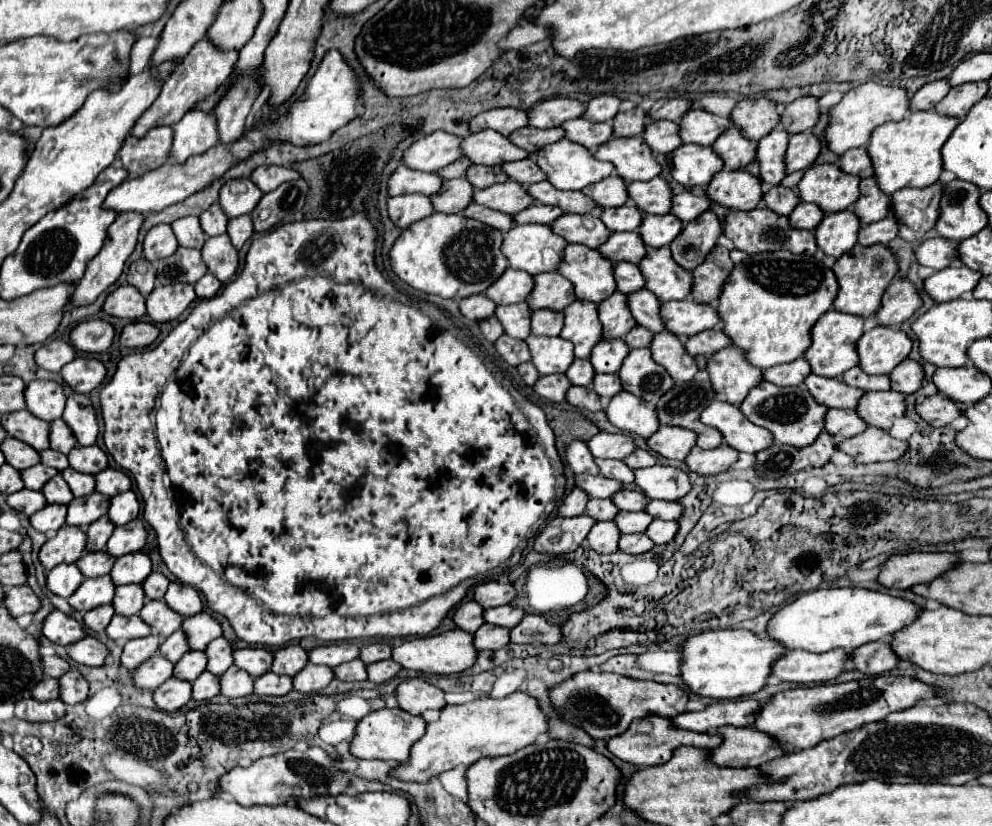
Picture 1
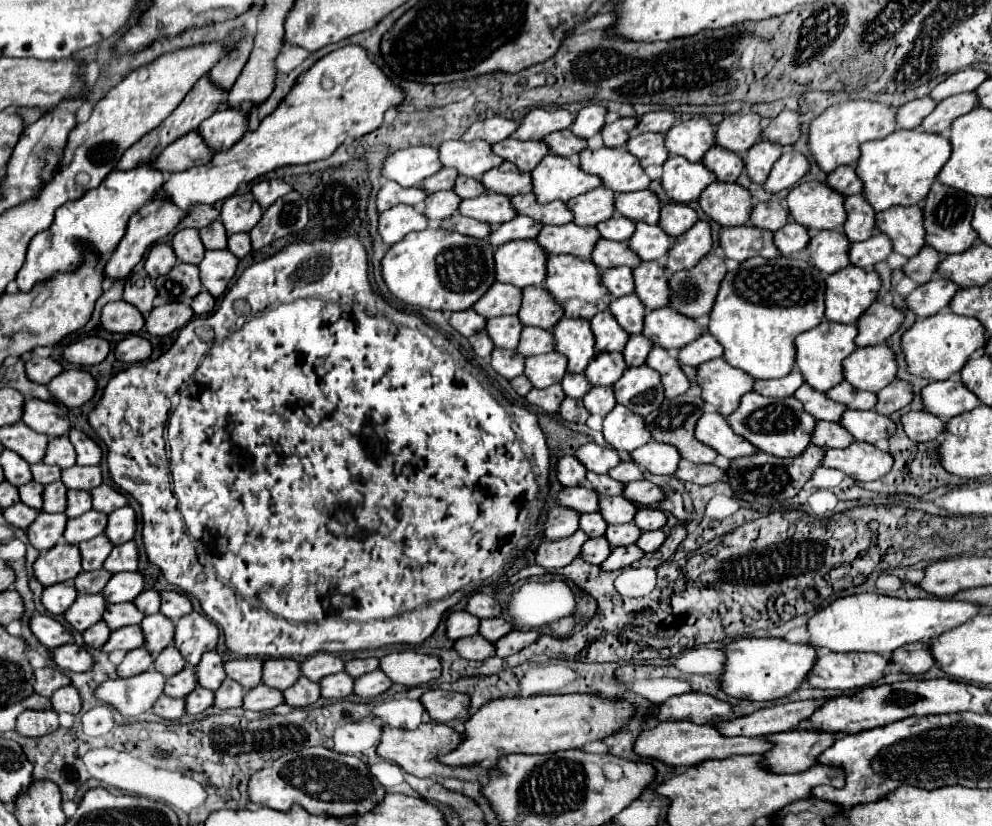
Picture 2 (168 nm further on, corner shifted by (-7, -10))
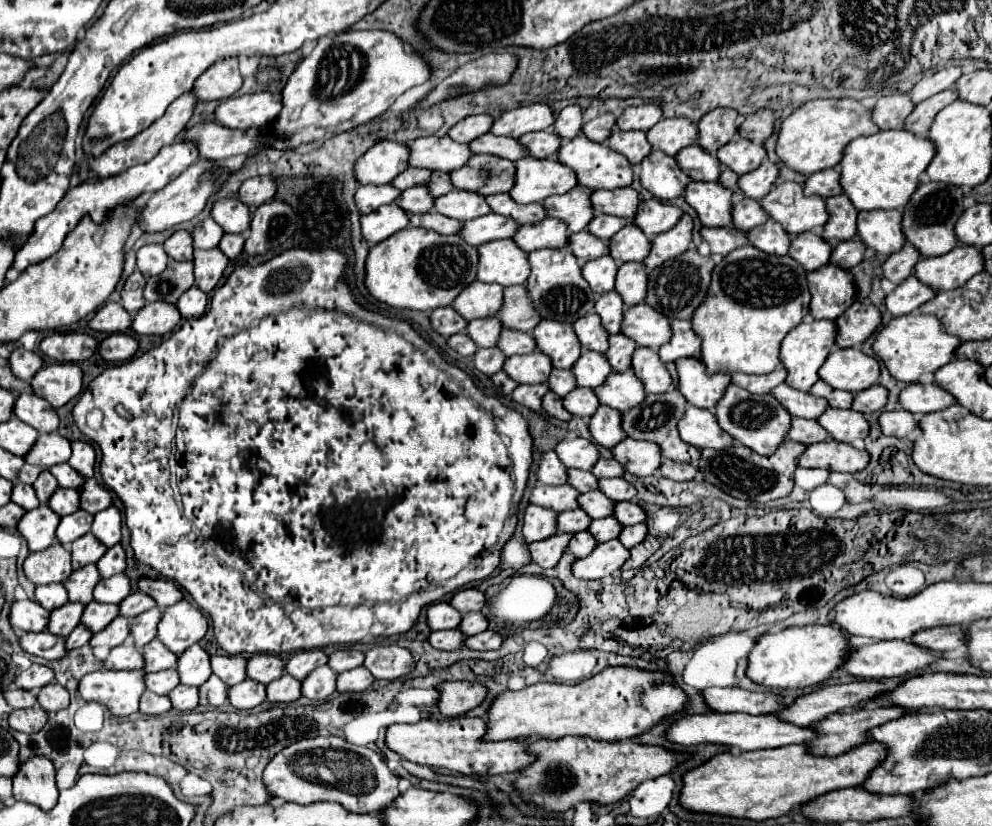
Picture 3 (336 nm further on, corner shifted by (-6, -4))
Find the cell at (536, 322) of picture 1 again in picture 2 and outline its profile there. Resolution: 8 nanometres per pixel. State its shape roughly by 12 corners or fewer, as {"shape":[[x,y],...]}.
{"shape":[[525,327],[517,347],[525,357],[555,349],[551,331]]}

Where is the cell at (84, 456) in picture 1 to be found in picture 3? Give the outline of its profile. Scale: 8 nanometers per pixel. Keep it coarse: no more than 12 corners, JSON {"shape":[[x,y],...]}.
{"shape":[[68,463],[48,469],[60,487],[80,489],[84,477]]}

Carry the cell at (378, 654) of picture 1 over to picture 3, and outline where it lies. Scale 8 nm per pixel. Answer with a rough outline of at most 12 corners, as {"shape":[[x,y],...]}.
{"shape":[[336,651],[328,667],[342,673],[362,665],[364,653]]}

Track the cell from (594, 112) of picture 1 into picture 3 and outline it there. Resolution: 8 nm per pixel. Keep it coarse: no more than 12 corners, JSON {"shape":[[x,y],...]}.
{"shape":[[578,105],[558,111],[552,129],[562,141],[582,129]]}

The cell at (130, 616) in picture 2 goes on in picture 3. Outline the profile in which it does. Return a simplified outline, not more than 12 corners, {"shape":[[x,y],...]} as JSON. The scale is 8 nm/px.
{"shape":[[88,603],[82,625],[92,633],[102,631],[118,617],[118,605]]}

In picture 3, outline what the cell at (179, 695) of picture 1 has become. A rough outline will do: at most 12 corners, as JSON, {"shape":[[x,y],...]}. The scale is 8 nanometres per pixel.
{"shape":[[144,691],[140,713],[162,715],[170,711],[170,699]]}

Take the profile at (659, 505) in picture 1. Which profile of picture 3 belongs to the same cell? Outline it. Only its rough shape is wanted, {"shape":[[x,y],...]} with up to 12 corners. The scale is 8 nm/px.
{"shape":[[632,501],[614,505],[614,519],[622,525],[636,525],[646,513]]}

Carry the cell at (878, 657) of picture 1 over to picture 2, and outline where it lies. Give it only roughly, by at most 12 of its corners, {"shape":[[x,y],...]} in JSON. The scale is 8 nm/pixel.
{"shape":[[927,643],[895,649],[891,663],[919,675],[935,665]]}

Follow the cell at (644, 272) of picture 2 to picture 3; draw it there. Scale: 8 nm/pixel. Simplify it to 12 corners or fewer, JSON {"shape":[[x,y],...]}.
{"shape":[[620,265],[614,291],[626,307],[646,297],[646,267]]}

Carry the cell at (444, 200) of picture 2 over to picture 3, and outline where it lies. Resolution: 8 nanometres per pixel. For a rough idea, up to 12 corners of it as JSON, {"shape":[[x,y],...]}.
{"shape":[[426,187],[400,193],[396,205],[406,213],[428,213],[434,197]]}

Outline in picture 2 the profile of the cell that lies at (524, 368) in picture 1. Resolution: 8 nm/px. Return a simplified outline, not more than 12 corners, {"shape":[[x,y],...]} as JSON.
{"shape":[[525,375],[511,381],[519,395],[527,395],[533,385]]}

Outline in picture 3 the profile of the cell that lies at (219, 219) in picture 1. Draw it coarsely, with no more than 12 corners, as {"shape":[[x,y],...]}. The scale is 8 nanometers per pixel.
{"shape":[[212,217],[192,231],[194,247],[214,249],[224,235]]}

